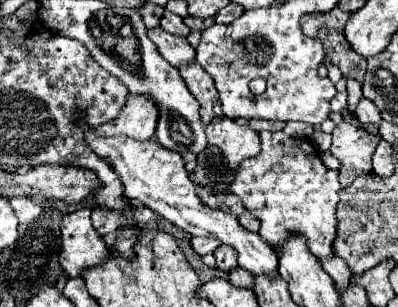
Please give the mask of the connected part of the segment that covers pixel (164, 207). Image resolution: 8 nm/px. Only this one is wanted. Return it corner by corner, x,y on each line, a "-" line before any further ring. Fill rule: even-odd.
81,125
81,127
85,129
89,147
99,157
105,157
113,165
113,169
119,173
119,177
125,185
125,195
129,199
141,201
145,207
149,207
157,215
169,219
173,225
187,231
189,235
213,237
213,239
219,239
223,245
231,245
239,253
239,267
249,271
251,275
267,275
269,279
279,277
279,269
277,269
279,259
277,259
275,251
259,237
259,233
245,231
239,225
237,217
223,213
219,209
213,211
201,203
179,153
169,151
153,141
135,141
129,137
99,139
97,135
91,133
89,127
85,127
85,125

